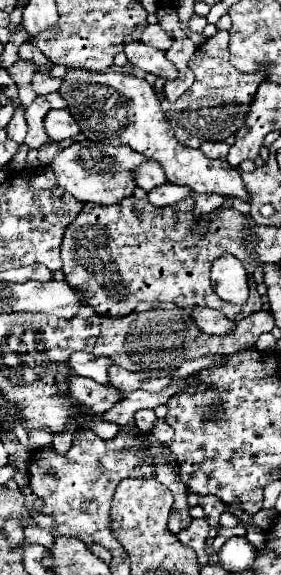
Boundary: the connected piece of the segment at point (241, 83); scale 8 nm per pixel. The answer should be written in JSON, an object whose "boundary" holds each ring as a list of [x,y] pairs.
{"boundary":[[[217,31],[197,47],[195,55],[191,57],[195,83],[185,95],[181,95],[177,101],[169,101],[163,91],[157,93],[161,109],[173,127],[175,139],[187,147],[199,147],[205,141],[225,141],[229,135],[233,135],[243,125],[249,103],[265,79],[263,73],[241,73],[233,69],[229,63],[229,37],[229,31]]]}

